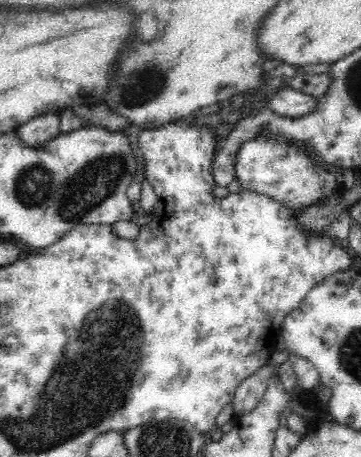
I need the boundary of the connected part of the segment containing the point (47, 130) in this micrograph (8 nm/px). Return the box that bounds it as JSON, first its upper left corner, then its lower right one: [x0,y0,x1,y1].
[16,113,60,149]

